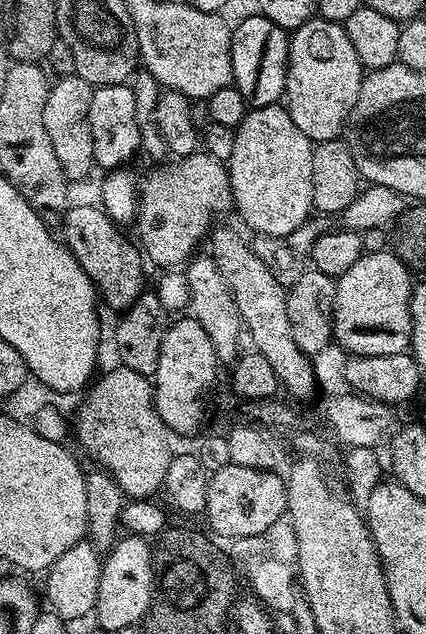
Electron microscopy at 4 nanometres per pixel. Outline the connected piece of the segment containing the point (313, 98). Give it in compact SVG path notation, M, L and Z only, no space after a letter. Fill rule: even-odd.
M314 16L291 31L286 109L294 124L298 124L300 131L306 132L310 141L314 144L335 142L345 133L365 73L358 60L358 52L354 52L354 44L350 44L350 36L346 36L341 23L327 22Z

